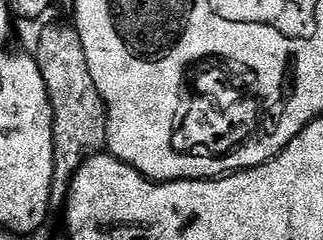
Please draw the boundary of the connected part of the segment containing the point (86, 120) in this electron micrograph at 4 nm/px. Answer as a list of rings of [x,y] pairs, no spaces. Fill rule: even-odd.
[[[49,24],[39,35],[39,48],[33,51],[33,58],[39,63],[41,77],[45,77],[53,109],[55,168],[51,189],[65,189],[63,183],[71,181],[83,162],[107,146],[107,103],[97,85],[93,85],[93,73],[89,73],[89,61],[85,61],[85,45],[81,45],[74,26]]]

